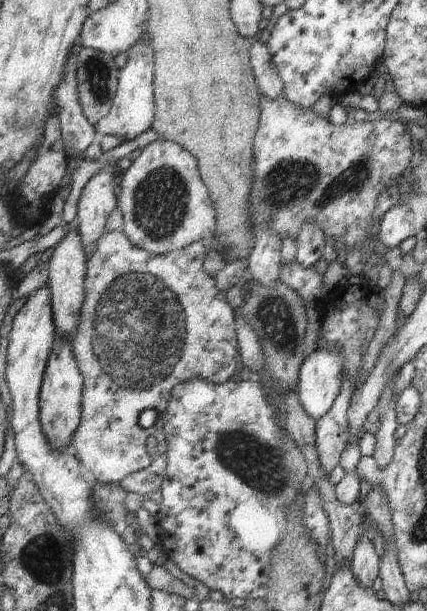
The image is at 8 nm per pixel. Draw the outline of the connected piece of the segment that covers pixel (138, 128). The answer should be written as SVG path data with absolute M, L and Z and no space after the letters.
M146 33L128 52L129 57L125 67L119 73L119 85L114 98L114 106L110 114L103 118L96 128L98 140L105 135L114 136L124 143L147 130L153 129L156 108L155 108L155 64L154 50L150 48L150 36Z

